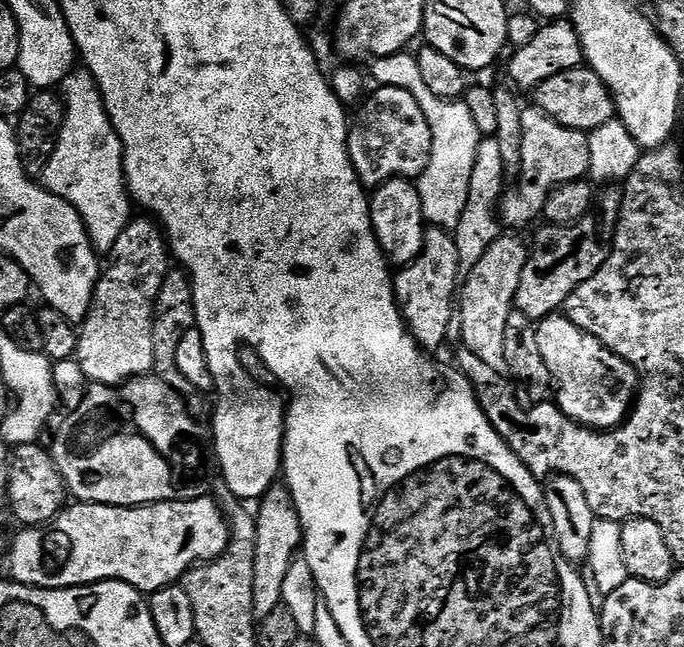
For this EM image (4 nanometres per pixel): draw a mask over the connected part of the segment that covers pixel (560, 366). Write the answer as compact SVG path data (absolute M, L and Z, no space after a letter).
M553 314L547 316L537 323L538 330L538 350L542 353L542 362L546 362L546 370L554 382L554 388L560 391L560 400L558 406L566 413L569 413L573 420L581 422L592 422L596 412L604 412L609 408L610 411L616 412L624 404L624 395L628 392L628 375L630 369L628 363L618 354L614 354L594 334L586 334L574 322L570 322L567 316L563 314Z

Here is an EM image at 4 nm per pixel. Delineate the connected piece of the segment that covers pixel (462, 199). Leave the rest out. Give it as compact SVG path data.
M411 51L377 56L371 64L372 76L377 80L377 85L405 88L410 90L410 94L414 94L414 98L418 98L418 104L422 106L422 112L426 114L432 131L430 162L418 177L422 214L431 227L454 230L458 226L458 218L462 218L462 210L466 210L466 194L470 194L470 174L474 174L474 158L482 139L478 126L474 126L470 106L466 106L463 99L443 100L438 98L438 94L433 94L422 79L422 70L418 70L418 62Z

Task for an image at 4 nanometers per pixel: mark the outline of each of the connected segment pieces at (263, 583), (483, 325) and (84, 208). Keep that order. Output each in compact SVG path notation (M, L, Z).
M273 486L259 501L260 509L255 509L256 545L254 546L254 602L252 612L257 618L275 617L276 607L281 607L286 574L298 557L304 542L304 531L300 525L300 515L292 501L287 487Z
M501 234L490 246L482 258L478 258L478 266L463 277L462 287L458 292L458 328L463 347L468 348L490 370L504 372L506 358L502 354L506 335L506 318L514 311L514 301L518 282L522 282L522 270L528 261L530 251L527 243L523 244L516 234Z
M80 66L71 71L64 78L62 88L68 91L63 105L64 121L55 148L43 165L42 183L49 192L61 196L74 206L74 210L78 210L92 239L92 247L97 253L108 254L134 216L134 204L124 182L122 142L106 114L96 79L87 68Z

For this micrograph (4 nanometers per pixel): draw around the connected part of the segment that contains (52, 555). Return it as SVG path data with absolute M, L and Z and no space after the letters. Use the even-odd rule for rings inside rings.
M211 495L199 496L197 500L164 500L160 504L141 504L139 508L123 508L122 506L110 506L109 504L81 504L72 502L65 507L63 512L56 515L55 520L47 527L28 526L10 540L10 547L7 549L8 572L7 575L18 584L29 584L32 588L83 588L86 584L97 584L103 580L120 580L132 588L145 594L156 592L160 588L168 588L171 584L183 581L184 575L189 570L209 560L217 560L228 545L228 522L226 512L223 512L218 505L212 501Z

